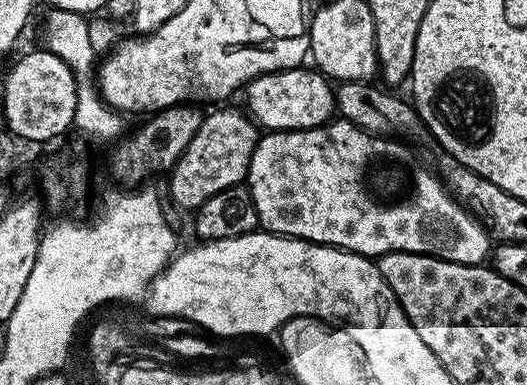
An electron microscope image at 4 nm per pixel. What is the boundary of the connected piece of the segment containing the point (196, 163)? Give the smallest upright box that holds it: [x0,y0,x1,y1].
[168,109,258,212]

